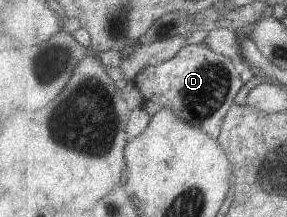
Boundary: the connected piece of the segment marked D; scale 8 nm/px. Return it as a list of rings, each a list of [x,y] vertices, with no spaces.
[[[205,43],[189,44],[181,51],[177,52],[175,57],[163,61],[157,65],[149,65],[145,69],[141,69],[136,75],[134,83],[141,89],[143,97],[145,97],[144,108],[150,117],[154,116],[158,111],[165,107],[173,109],[175,113],[187,121],[189,125],[201,127],[203,131],[207,131],[213,139],[219,137],[226,115],[234,105],[235,95],[239,93],[239,89],[245,84],[241,82],[239,77],[241,63],[227,55],[219,55],[215,49],[211,49]]]

